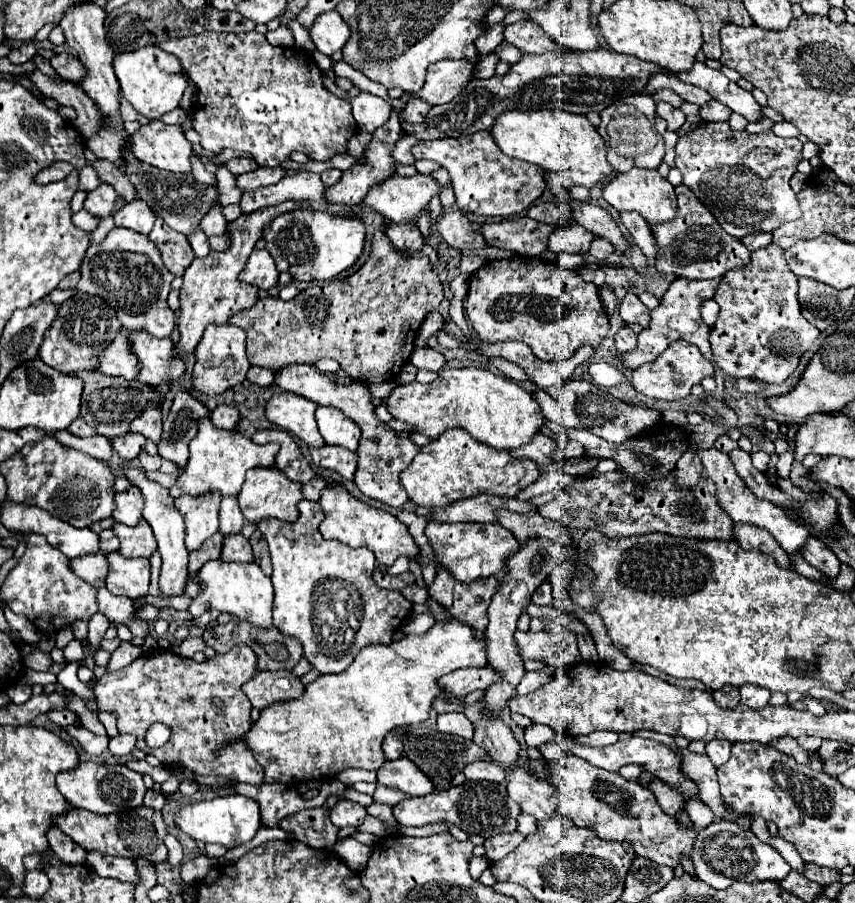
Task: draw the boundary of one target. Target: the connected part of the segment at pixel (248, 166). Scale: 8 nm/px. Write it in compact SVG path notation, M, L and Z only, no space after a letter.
M235 157L235 159L227 161L225 167L227 167L233 175L241 175L241 173L249 173L249 171L257 169L257 163L251 161L249 157Z

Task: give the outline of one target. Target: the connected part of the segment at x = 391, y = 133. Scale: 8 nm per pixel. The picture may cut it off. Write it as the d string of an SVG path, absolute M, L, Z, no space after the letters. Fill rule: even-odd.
M393 109L391 119L389 119L381 129L377 129L377 131L373 133L373 139L371 139L371 143L367 145L367 151L365 151L365 155L367 155L367 165L353 165L351 169L343 171L341 179L339 179L335 185L327 187L327 203L329 203L329 205L357 205L357 203L363 201L365 193L367 193L373 185L383 183L387 177L391 177L391 175L395 173L395 161L393 161L393 157L391 157L391 149L395 147L395 143L397 143L399 137L401 137L399 115L397 115L397 111Z

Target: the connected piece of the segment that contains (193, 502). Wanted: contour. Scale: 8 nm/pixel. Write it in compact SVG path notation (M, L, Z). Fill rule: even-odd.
M205 493L203 497L183 495L175 499L175 507L185 521L185 545L189 551L201 547L205 539L219 531L221 493Z

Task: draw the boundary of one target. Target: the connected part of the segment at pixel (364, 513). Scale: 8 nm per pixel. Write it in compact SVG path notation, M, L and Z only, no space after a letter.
M331 483L321 491L321 499L319 499L325 519L319 525L319 533L323 535L323 539L337 539L345 545L351 547L367 547L375 553L377 561L383 565L393 565L393 561L399 555L405 555L409 559L415 559L419 555L419 547L413 541L407 525L403 525L395 515L387 513L385 509L375 509L359 499L355 499L353 495L349 495L349 491L341 485L341 483Z

